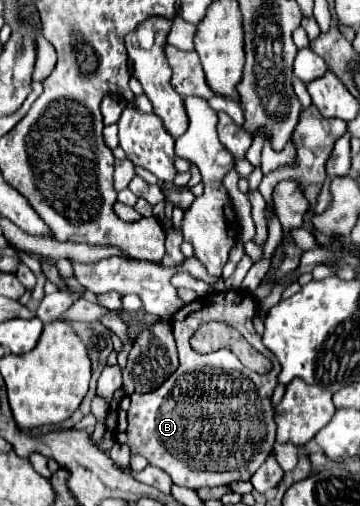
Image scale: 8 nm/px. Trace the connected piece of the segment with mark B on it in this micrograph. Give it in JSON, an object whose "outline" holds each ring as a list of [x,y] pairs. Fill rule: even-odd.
{"outline":[[[229,290],[229,292],[211,292],[207,296],[201,296],[193,300],[191,304],[183,306],[173,316],[173,334],[179,350],[179,368],[169,376],[157,390],[149,394],[131,394],[125,396],[117,410],[117,440],[127,444],[133,454],[141,454],[147,458],[151,466],[161,468],[167,472],[177,486],[185,486],[191,490],[199,490],[203,486],[227,486],[235,480],[249,480],[257,468],[267,460],[267,456],[273,452],[275,444],[275,410],[271,404],[271,394],[277,386],[277,376],[281,372],[279,360],[261,342],[261,336],[257,332],[251,332],[253,326],[253,314],[255,314],[257,302],[255,298],[245,290]],[[211,320],[223,320],[237,329],[243,337],[257,351],[263,352],[273,364],[273,370],[269,374],[257,374],[245,368],[239,358],[229,350],[219,350],[215,354],[197,354],[189,346],[189,338],[197,330],[199,324],[211,322]]]}

